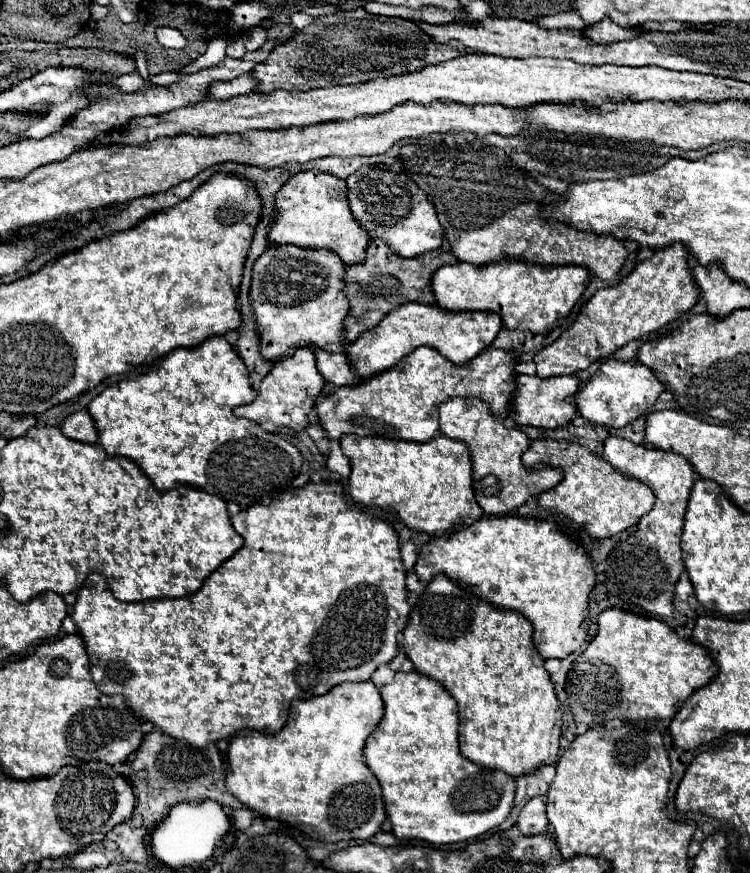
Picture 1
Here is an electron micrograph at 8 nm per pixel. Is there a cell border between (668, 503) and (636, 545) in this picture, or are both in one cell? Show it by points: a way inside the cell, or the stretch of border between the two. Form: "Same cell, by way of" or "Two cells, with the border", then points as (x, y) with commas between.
Same cell, by way of (647, 519)

